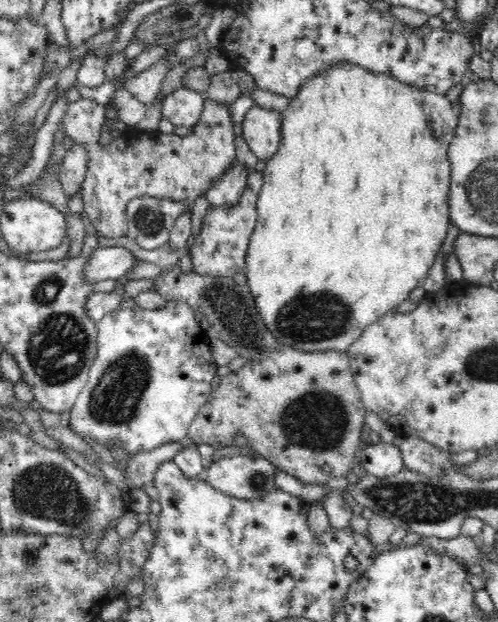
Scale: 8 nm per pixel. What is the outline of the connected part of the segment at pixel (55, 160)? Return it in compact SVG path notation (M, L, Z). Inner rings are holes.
M54 143L50 158L41 176L32 184L22 187L19 192L22 198L35 198L50 203L62 214L71 216L66 192L59 181L59 169L66 153L66 147L63 144Z

